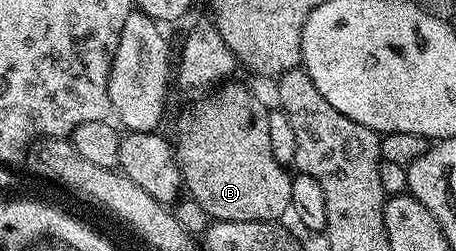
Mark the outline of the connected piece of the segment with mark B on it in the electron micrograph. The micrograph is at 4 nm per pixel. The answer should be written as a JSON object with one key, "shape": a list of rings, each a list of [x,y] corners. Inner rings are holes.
{"shape":[[[225,82],[210,91],[190,112],[181,116],[177,124],[175,151],[177,165],[181,167],[181,183],[192,200],[199,202],[214,221],[218,220],[268,220],[277,222],[291,208],[290,175],[271,154],[271,137],[267,131],[270,109],[261,105],[261,100],[249,88],[241,84]]]}

